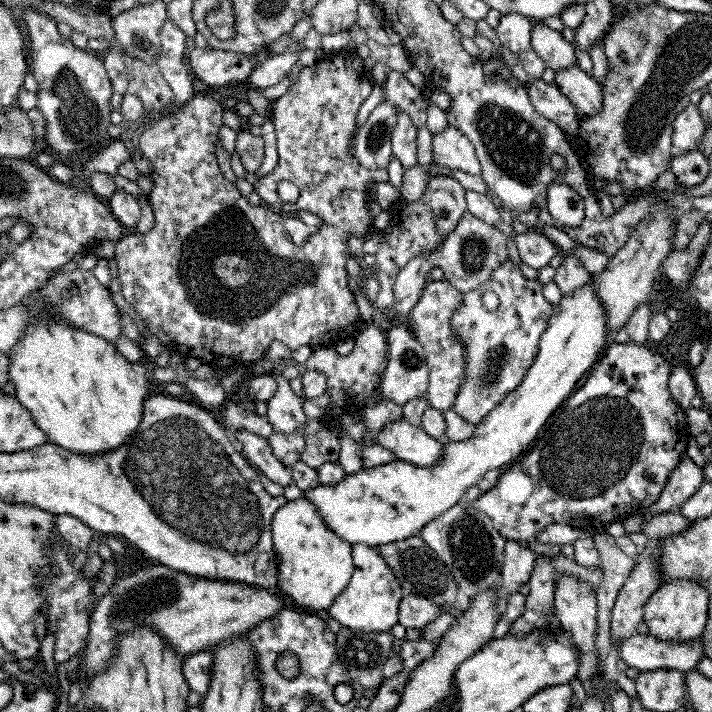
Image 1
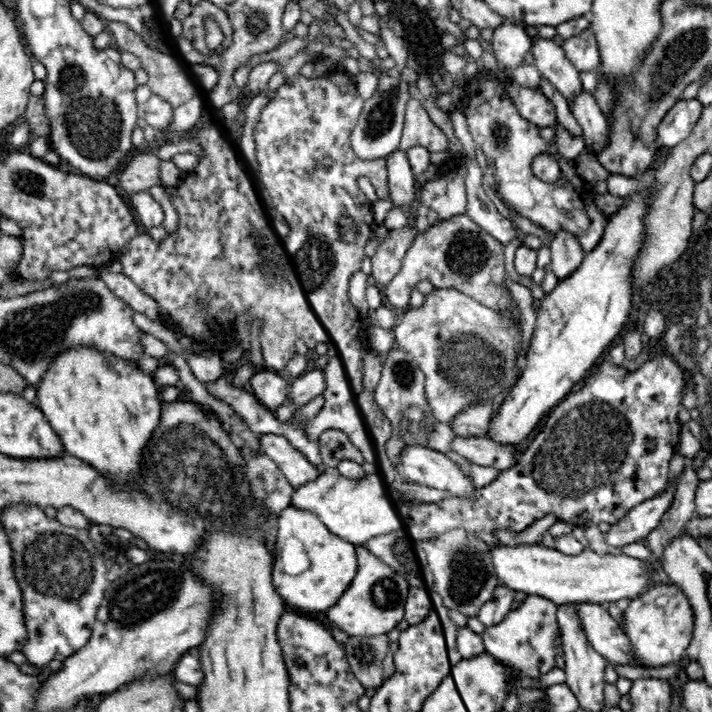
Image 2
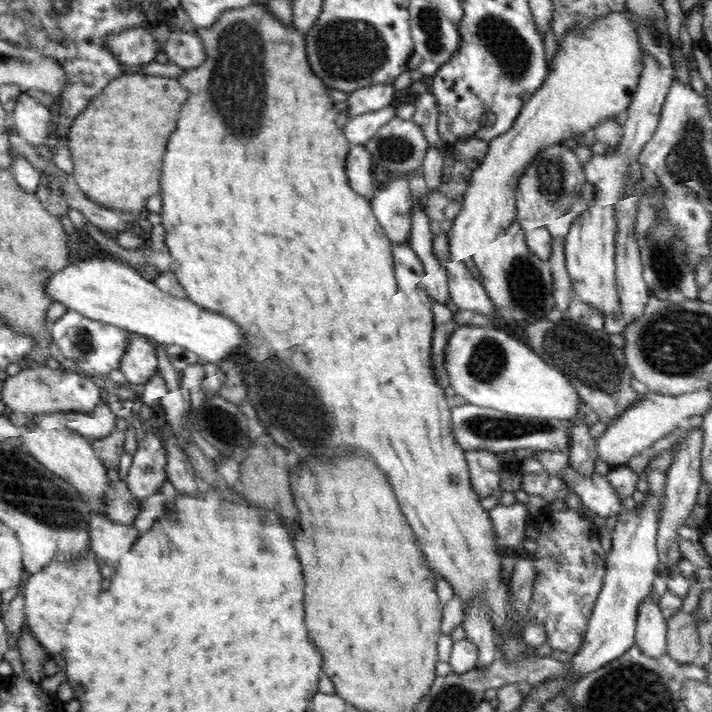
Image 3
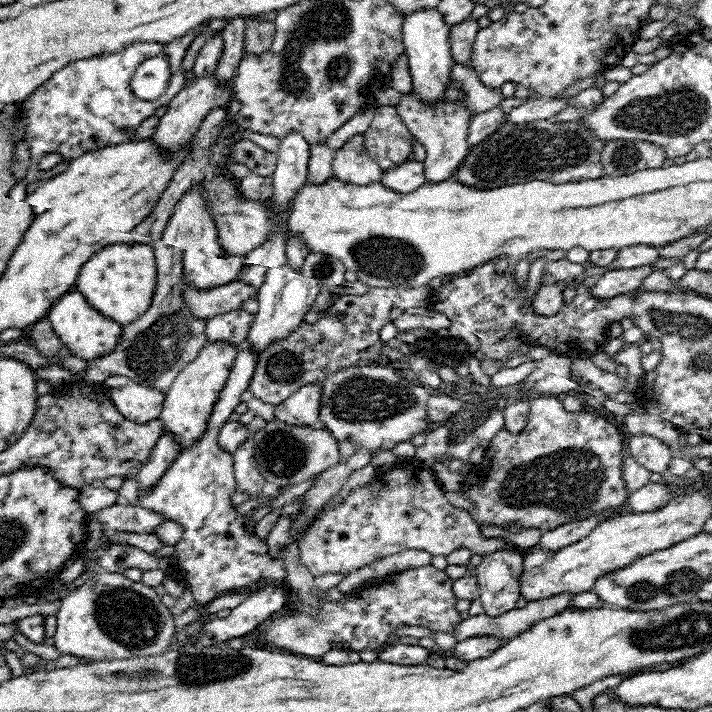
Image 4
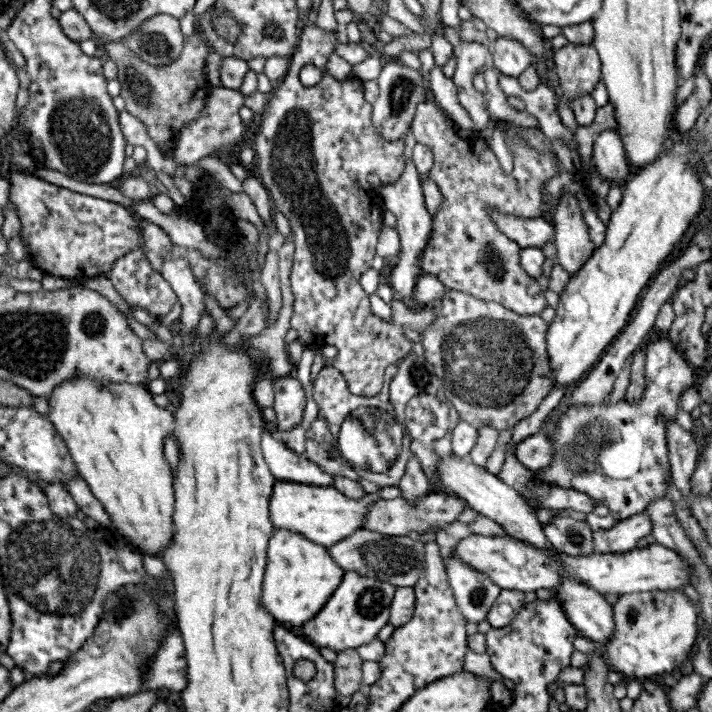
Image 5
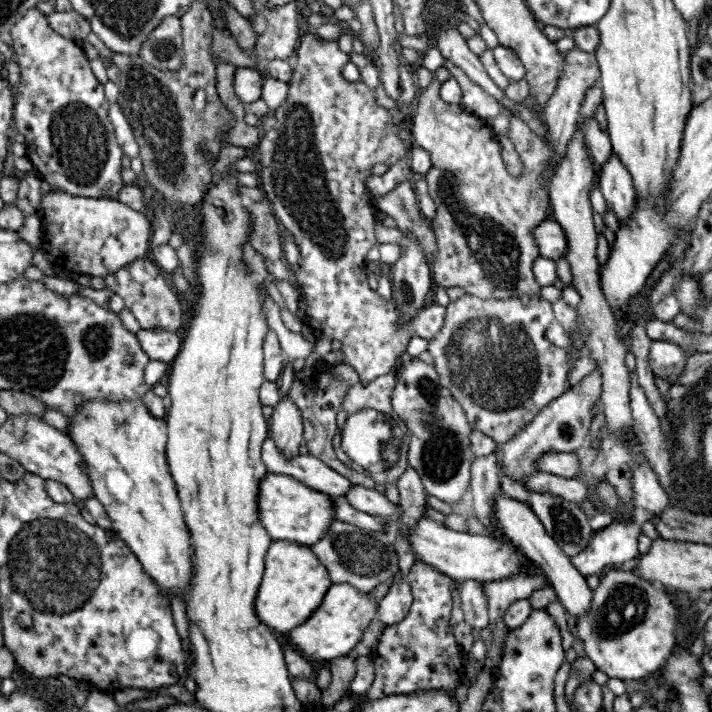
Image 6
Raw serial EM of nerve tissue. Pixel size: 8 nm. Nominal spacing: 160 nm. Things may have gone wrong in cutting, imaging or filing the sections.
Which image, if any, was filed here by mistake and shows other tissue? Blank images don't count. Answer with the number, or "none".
3

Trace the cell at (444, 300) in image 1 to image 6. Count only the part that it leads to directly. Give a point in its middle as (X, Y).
(493, 356)

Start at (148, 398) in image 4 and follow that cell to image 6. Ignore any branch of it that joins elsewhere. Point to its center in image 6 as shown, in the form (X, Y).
(394, 606)

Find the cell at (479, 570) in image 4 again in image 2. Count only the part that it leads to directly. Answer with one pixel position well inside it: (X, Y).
(478, 208)

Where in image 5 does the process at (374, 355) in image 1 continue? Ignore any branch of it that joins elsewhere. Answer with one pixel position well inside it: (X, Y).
(373, 442)

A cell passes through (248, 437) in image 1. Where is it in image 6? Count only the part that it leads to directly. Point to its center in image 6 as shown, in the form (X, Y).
(311, 471)

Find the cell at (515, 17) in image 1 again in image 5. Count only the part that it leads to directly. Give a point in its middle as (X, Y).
(512, 59)

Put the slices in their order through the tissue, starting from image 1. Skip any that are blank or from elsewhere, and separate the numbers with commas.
1, 2, 5, 6, 4

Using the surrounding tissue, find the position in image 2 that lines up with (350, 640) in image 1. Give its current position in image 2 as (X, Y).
(360, 636)

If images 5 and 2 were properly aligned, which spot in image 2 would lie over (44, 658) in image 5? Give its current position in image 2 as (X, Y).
(49, 656)

